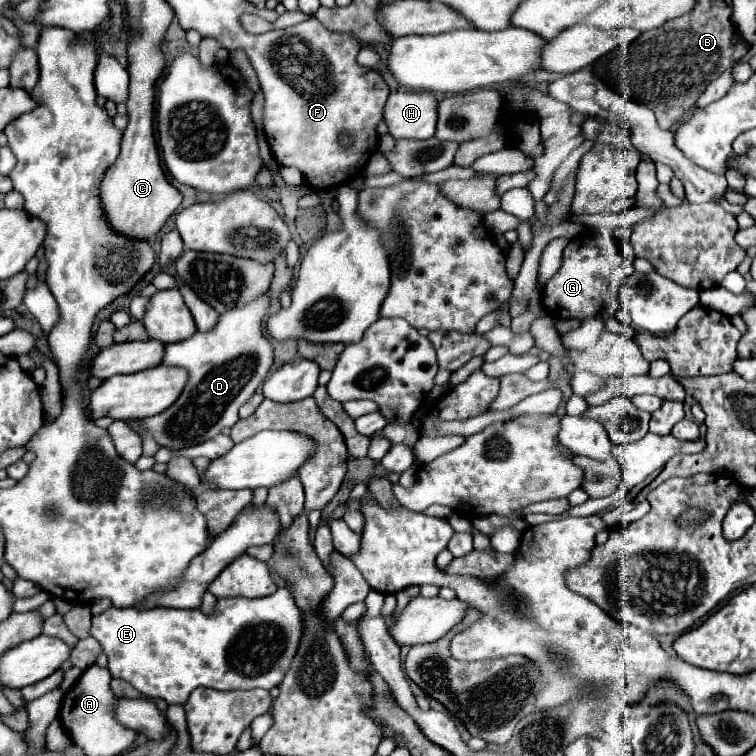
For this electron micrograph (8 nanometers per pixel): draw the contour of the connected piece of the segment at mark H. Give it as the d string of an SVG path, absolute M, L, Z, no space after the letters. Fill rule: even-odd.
M390 92L384 120L394 138L426 140L436 132L438 102L430 92Z

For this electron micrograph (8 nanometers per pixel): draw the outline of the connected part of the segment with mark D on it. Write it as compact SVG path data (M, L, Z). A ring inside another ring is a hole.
M264 292L246 308L224 312L210 332L194 332L182 342L166 344L164 364L186 368L190 378L180 398L168 410L142 420L160 446L176 450L196 446L220 434L222 428L236 424L238 408L256 392L272 368L274 348L262 332L268 306L270 292Z

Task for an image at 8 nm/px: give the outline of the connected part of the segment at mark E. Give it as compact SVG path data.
M278 588L266 598L218 600L212 616L202 614L202 610L108 608L92 618L90 634L102 644L112 678L130 682L144 696L162 698L168 704L186 704L190 692L198 686L214 690L270 690L272 686L278 686L294 660L294 652L298 652L298 640L302 638L302 612L294 604L290 590Z

